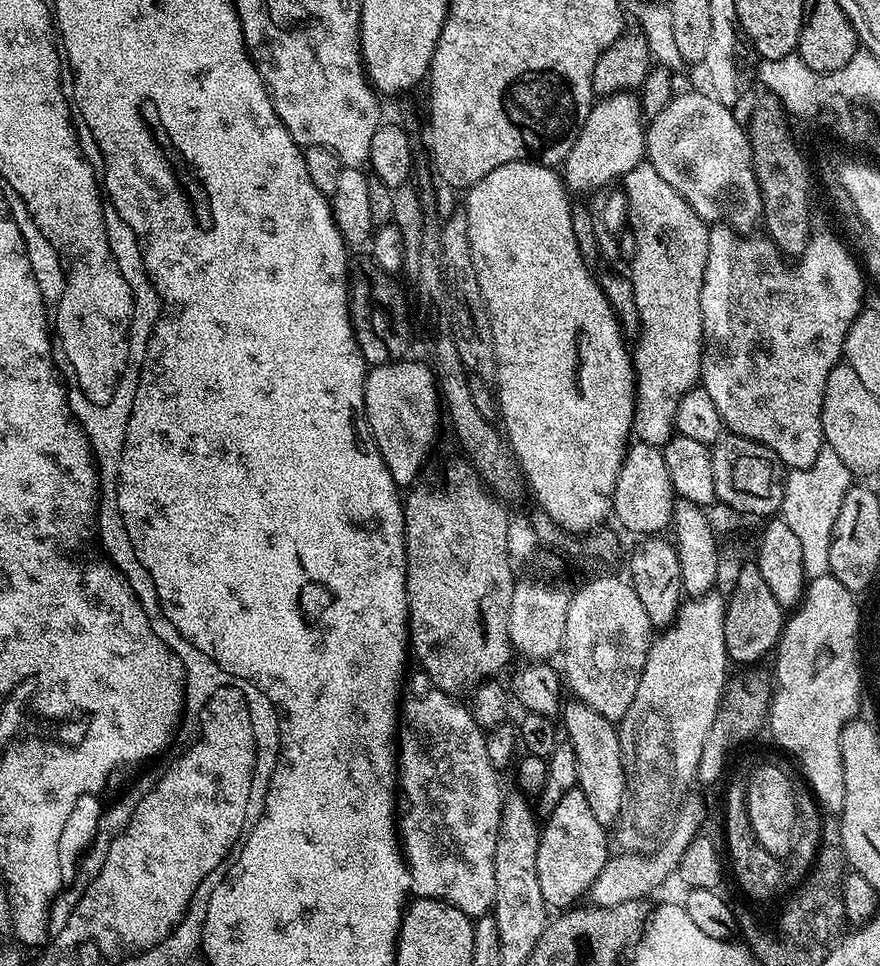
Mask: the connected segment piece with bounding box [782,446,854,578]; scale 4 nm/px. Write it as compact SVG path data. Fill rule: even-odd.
M826 446L821 448L814 466L793 468L787 473L784 481L784 507L782 519L794 530L799 545L802 546L802 562L805 577L829 575L830 538L838 510L842 510L842 498L846 498L849 488L853 487L854 477L842 458Z

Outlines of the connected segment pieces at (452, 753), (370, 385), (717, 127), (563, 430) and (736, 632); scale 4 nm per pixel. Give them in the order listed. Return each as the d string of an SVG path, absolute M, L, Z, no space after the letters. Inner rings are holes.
M422 670L411 673L406 684L406 691L402 696L402 707L398 713L398 835L400 846L404 854L404 861L408 864L408 873L412 883L412 892L417 897L429 896L435 900L445 900L448 904L458 906L462 914L471 916L487 916L493 911L496 903L494 890L494 850L498 846L498 826L500 825L500 806L502 791L498 770L490 762L490 754L486 750L486 732L477 726L467 707L460 705L457 697L438 690L432 680Z
M411 358L369 367L364 377L364 416L386 462L386 470L390 470L396 485L415 485L420 467L432 452L432 443L440 428L440 416L442 420L438 381L431 367Z
M684 92L673 95L660 114L651 117L645 127L645 157L670 186L682 194L691 208L706 222L720 222L722 218L739 232L748 232L761 221L764 203L757 176L753 170L752 147L744 128L736 120L735 111L720 103L709 93Z
M515 160L514 162L506 162L502 166L498 166L494 170L490 170L490 174L486 174L486 178L482 178L477 184L473 184L467 189L466 196L468 201L463 201L462 210L466 214L466 222L468 223L468 237L470 238L470 254L474 258L474 274L478 274L478 286L482 290L482 298L486 302L486 310L490 318L490 330L494 338L494 358L496 359L496 378L494 381L494 391L496 401L499 404L499 419L502 421L502 432L509 444L512 445L512 452L517 458L519 471L522 473L523 479L528 479L528 488L532 491L532 496L537 500L539 511L548 515L554 523L569 534L591 533L593 530L599 529L604 519L609 519L612 510L612 495L614 494L614 486L618 482L618 470L622 470L622 462L624 461L624 453L628 451L630 437L632 436L632 419L634 418L634 410L636 409L636 372L632 369L632 357L630 348L624 345L626 336L621 331L621 325L615 310L612 309L610 302L607 300L599 279L594 275L593 269L584 263L582 254L578 250L578 242L574 238L574 226L572 225L572 204L570 203L570 193L562 179L561 173L555 167L530 160Z
M755 563L743 565L733 593L726 598L724 605L724 629L726 630L726 650L729 661L746 664L760 660L771 653L780 642L780 633L784 630L785 609L781 608L778 598L774 598L770 586L766 586L762 574Z

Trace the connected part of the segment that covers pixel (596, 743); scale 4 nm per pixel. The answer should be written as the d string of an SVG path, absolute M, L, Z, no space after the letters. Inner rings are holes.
M577 698L570 699L562 708L562 732L574 746L574 754L578 758L578 778L576 783L586 794L586 802L590 802L590 810L598 822L605 826L617 819L619 810L626 799L626 777L624 775L624 759L620 757L620 734L617 725L607 720L598 711L592 709Z

